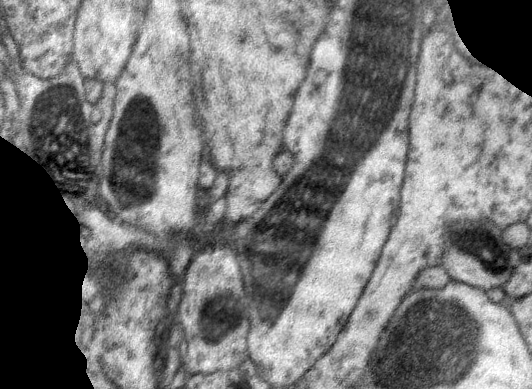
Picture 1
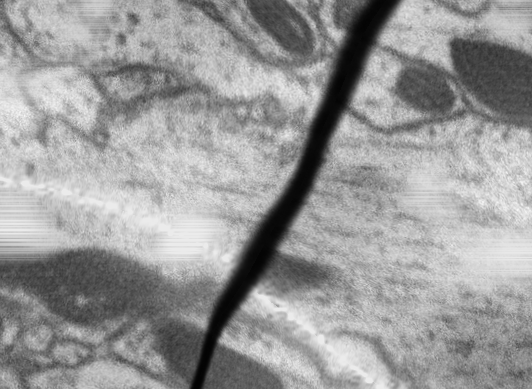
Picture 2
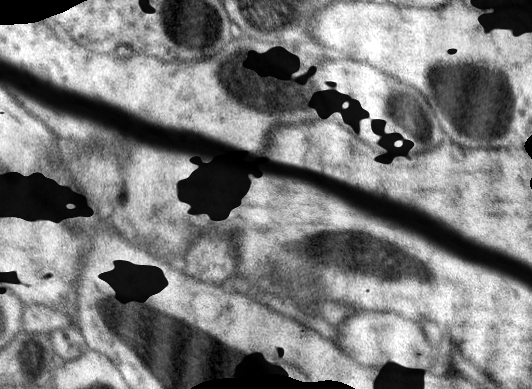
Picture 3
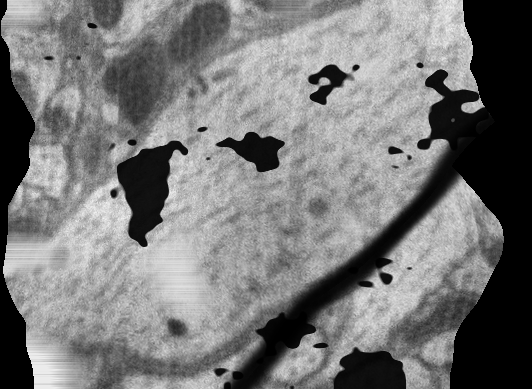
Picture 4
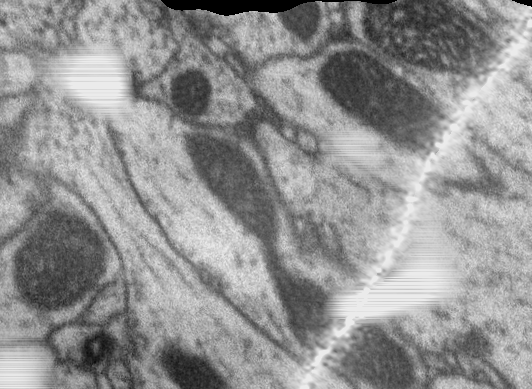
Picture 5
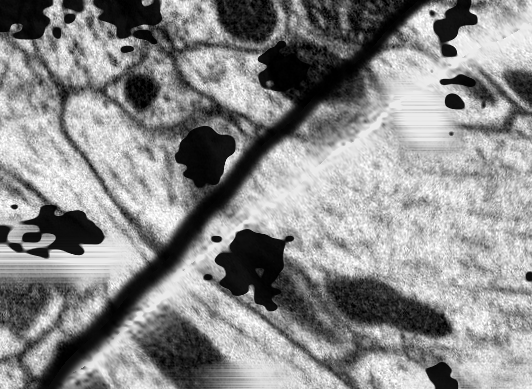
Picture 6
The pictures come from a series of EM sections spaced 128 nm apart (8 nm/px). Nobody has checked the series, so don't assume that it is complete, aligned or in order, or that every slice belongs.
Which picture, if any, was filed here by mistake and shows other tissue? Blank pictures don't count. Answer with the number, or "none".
4

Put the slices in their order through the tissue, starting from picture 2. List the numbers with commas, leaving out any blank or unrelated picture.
2, 3, 6, 5, 1

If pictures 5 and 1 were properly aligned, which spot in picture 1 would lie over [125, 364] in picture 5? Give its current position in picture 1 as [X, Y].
[501, 242]

